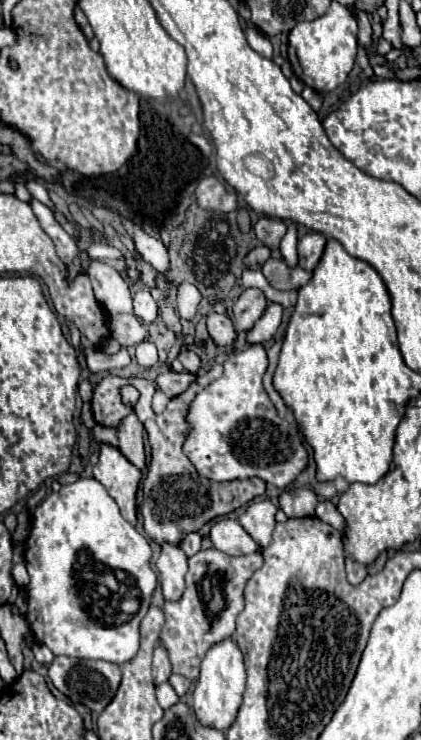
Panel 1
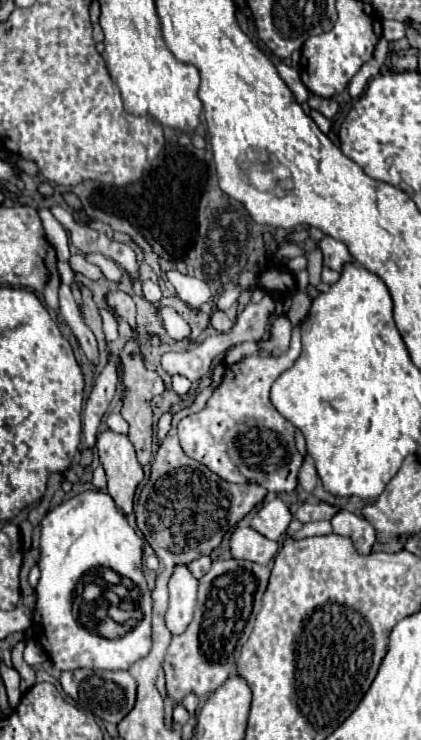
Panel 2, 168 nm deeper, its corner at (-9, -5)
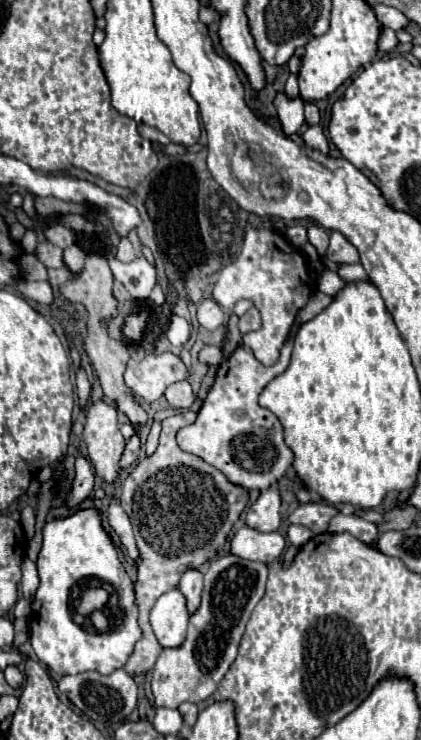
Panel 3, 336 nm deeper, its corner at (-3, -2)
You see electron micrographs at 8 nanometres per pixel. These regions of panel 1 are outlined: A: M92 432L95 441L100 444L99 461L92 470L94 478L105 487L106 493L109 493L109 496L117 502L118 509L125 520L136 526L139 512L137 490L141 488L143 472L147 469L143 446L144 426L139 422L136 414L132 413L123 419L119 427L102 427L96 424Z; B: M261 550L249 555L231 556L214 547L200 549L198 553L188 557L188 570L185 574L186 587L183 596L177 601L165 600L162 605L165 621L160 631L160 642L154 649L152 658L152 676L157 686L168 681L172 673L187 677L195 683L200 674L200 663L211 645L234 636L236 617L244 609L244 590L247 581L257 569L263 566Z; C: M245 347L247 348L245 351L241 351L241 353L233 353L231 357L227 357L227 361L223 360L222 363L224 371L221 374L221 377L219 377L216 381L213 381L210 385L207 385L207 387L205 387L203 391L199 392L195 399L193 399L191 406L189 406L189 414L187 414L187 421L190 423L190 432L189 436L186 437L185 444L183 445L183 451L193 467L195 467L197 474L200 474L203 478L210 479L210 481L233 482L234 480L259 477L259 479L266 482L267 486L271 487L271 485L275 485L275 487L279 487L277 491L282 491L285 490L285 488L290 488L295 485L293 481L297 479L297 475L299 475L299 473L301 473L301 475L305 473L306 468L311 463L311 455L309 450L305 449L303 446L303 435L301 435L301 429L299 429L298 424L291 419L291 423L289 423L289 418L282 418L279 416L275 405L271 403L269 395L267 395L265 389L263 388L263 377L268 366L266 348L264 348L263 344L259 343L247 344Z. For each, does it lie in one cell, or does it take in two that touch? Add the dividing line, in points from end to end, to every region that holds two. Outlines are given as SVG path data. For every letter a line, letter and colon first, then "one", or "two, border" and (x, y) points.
A: two, border (100, 445), (110, 444), (114, 446), (142, 472)
B: two, border (159, 643), (168, 655), (172, 672)
C: one

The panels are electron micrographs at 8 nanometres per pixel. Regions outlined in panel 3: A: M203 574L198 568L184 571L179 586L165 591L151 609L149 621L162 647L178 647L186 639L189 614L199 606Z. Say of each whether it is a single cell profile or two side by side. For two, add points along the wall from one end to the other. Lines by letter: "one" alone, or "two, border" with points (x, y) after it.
A: two, border (179, 586), (185, 600), (189, 613)

